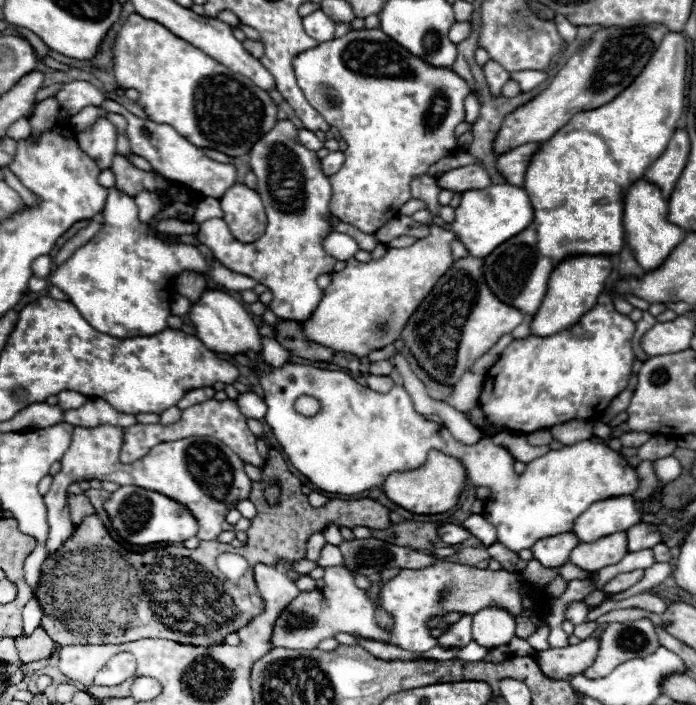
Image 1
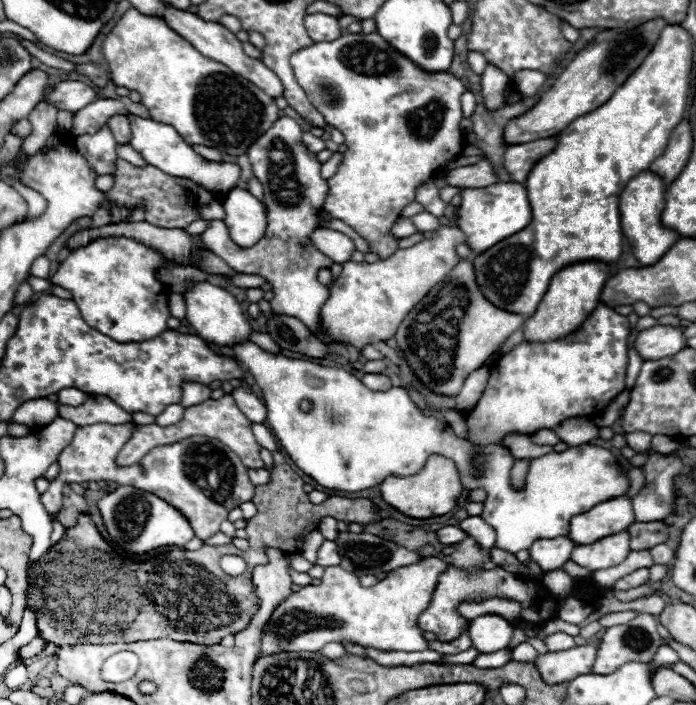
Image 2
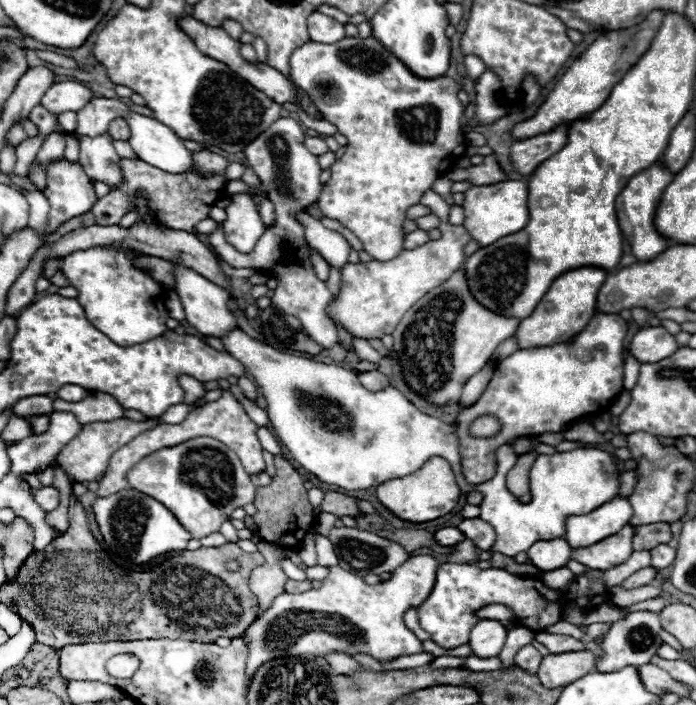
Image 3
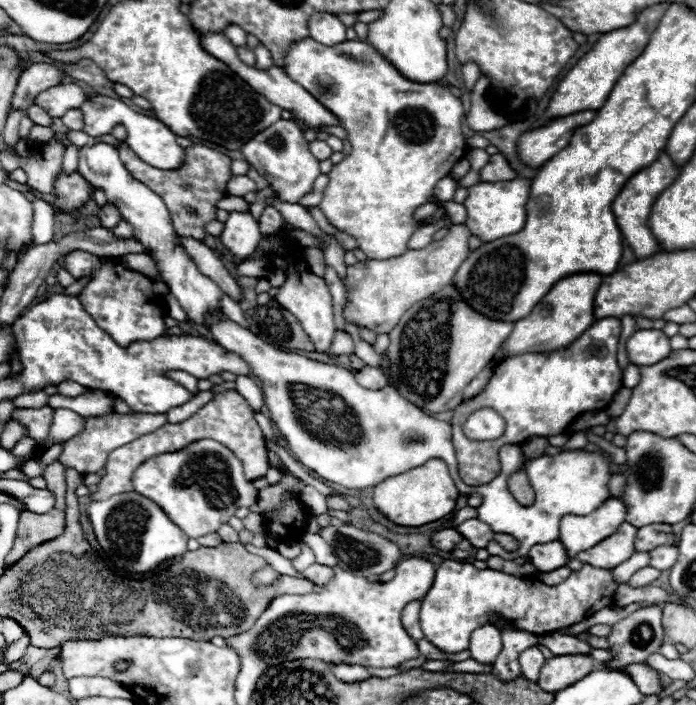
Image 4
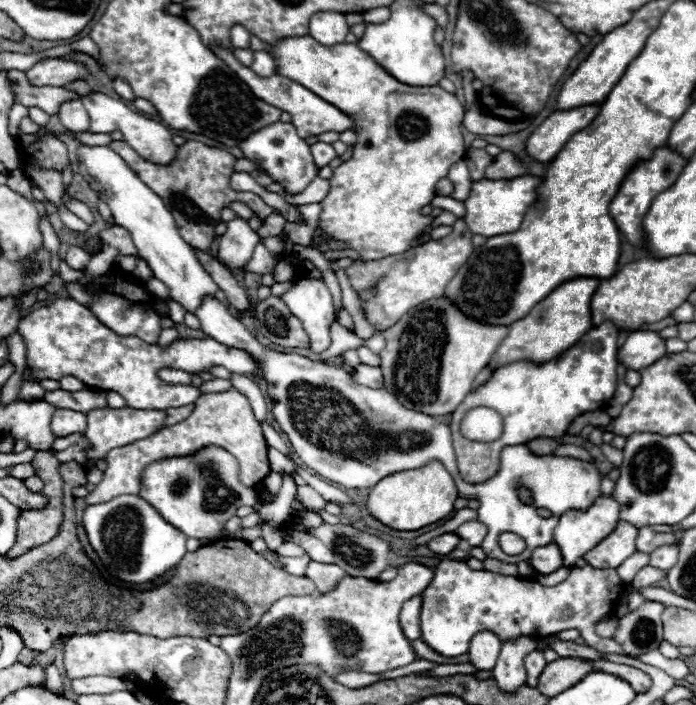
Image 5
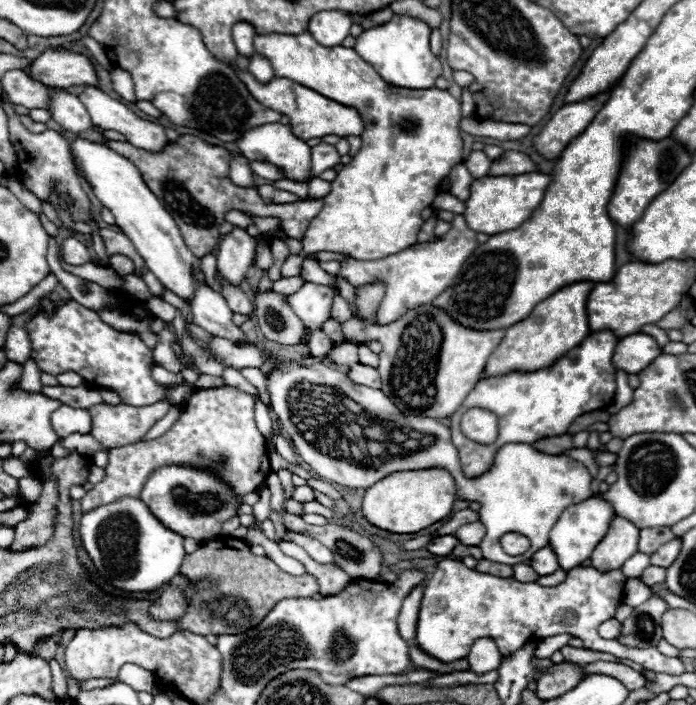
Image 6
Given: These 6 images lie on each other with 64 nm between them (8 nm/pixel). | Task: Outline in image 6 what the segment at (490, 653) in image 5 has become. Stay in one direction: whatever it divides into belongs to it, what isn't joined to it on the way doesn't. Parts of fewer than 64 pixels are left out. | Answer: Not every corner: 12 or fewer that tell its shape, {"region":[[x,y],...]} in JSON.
{"region":[[480,638],[468,654],[472,672],[500,666],[500,652],[490,638]]}

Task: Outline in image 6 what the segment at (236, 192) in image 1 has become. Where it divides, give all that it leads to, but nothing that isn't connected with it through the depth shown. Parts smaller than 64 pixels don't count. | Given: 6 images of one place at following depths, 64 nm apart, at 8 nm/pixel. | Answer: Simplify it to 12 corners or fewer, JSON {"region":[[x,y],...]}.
{"region":[[234,228],[218,244],[218,272],[242,286],[256,240]]}

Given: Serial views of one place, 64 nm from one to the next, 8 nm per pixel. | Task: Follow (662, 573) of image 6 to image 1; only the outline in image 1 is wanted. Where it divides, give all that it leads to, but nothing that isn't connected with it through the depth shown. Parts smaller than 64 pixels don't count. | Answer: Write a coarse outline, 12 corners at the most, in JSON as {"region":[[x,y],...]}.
{"region":[[644,570],[618,574],[604,586],[604,592],[618,594],[640,582]]}

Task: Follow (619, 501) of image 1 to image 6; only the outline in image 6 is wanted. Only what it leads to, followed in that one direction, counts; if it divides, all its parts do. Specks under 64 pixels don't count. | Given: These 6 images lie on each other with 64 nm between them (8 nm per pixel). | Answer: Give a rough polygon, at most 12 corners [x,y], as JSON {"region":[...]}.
{"region":[[600,498],[568,506],[550,534],[564,572],[606,536],[612,506]]}

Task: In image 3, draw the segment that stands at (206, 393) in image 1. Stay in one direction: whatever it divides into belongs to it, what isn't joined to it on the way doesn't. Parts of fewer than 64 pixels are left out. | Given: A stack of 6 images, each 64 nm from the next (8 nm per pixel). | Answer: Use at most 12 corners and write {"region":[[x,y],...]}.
{"region":[[186,374],[178,376],[180,386],[186,392],[184,402],[198,400],[206,390],[202,382]]}

